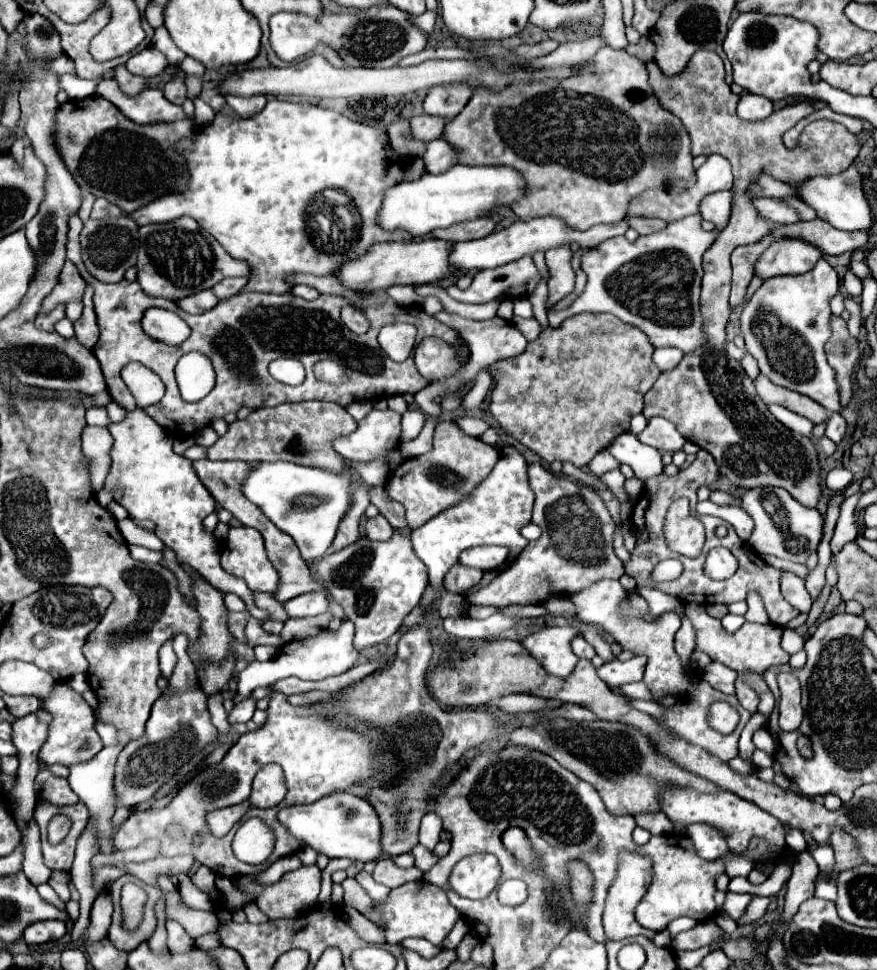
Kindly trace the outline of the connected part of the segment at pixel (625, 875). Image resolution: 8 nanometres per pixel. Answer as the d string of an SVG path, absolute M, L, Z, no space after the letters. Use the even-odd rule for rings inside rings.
M620 853L618 875L616 875L614 883L610 886L606 909L604 909L606 939L610 939L610 941L622 941L622 939L634 937L634 935L644 935L644 937L652 939L656 935L656 931L644 929L634 919L634 907L644 897L644 893L646 893L646 889L650 885L650 879L652 879L652 869L650 869L650 859L648 857L642 857L638 853Z

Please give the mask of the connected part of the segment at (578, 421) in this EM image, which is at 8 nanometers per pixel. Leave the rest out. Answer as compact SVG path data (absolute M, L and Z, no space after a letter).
M582 313L568 317L560 327L542 329L540 337L530 341L524 353L496 361L496 365L490 367L496 375L488 411L500 429L532 449L544 463L570 461L582 469L598 451L606 449L614 437L626 433L632 415L642 411L646 391L662 373L652 361L652 353L654 347L648 337L618 317L608 313Z

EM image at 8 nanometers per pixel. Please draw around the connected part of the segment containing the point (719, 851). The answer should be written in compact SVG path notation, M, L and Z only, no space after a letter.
M688 825L686 833L694 841L694 847L702 859L712 861L730 851L728 841L724 841L724 833L712 829L712 825Z

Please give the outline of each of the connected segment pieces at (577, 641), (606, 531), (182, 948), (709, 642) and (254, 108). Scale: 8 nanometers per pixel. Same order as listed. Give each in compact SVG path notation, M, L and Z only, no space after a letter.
M576 635L572 639L572 651L578 655L578 657L584 657L584 659L592 659L596 653L594 653L594 647L582 637L582 635Z
M528 463L528 479L530 489L534 491L532 523L542 529L542 537L538 541L530 541L508 569L504 569L490 585L474 593L474 605L506 607L514 603L538 603L548 599L552 595L552 589L574 593L590 587L598 579L618 579L624 573L622 561L614 555L612 547L616 523L592 487L574 483L566 477L556 477L540 463Z
M166 921L168 929L168 949L170 953L190 953L194 949L194 939L184 931L184 927L176 921Z
M688 603L686 605L686 615L690 617L694 629L696 629L696 649L704 651L712 661L720 661L724 665L728 665L730 669L734 669L738 673L738 681L736 681L736 697L740 701L740 705L750 711L756 713L756 707L760 703L760 695L744 681L744 673L756 673L756 675L764 675L764 671L772 665L784 665L788 663L790 655L780 647L780 637L782 637L782 629L778 629L772 623L766 625L758 625L758 623L744 623L736 633L728 633L720 619L714 619L706 613L704 605L696 605L696 603Z
M226 95L226 103L242 117L252 117L258 111L262 111L262 107L266 105L266 97L264 95L256 95L256 97L236 97L236 95Z

